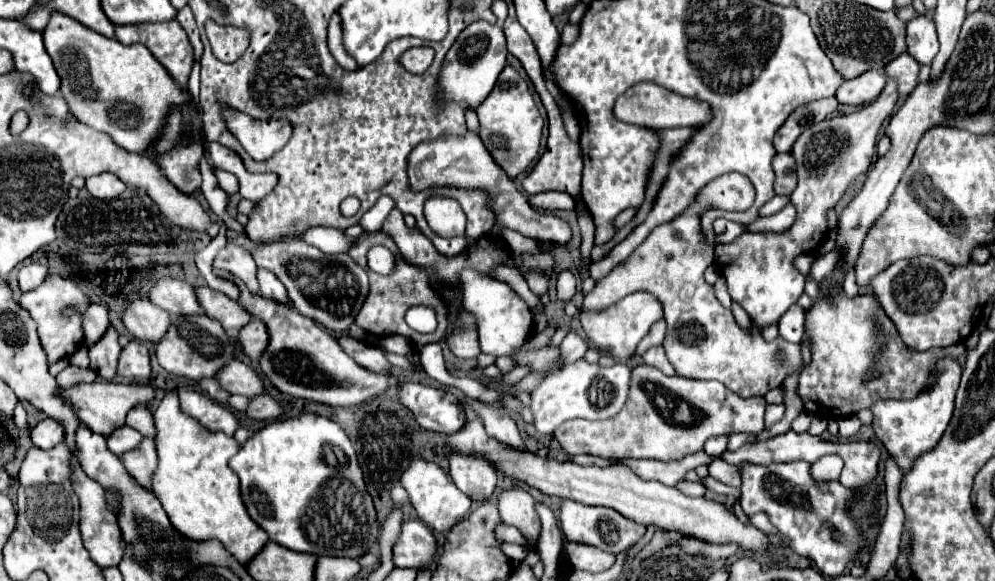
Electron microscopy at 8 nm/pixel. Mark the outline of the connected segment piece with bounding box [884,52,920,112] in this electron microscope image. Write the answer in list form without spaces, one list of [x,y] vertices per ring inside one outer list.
[[[906,52],[906,54],[900,54],[894,62],[890,62],[884,70],[886,70],[886,76],[898,78],[899,99],[895,108],[896,112],[908,96],[914,92],[914,88],[916,88],[916,84],[918,84],[920,64]]]

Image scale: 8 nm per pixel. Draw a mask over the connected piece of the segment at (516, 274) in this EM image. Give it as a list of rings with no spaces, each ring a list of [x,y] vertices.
[[[500,265],[493,268],[489,275],[506,282],[529,306],[530,309],[541,310],[542,303],[530,290],[526,280],[516,268]]]

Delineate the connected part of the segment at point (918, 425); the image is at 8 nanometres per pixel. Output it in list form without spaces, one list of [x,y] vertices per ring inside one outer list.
[[[944,356],[938,358],[932,364],[930,380],[926,388],[912,400],[880,400],[872,404],[874,412],[874,434],[876,438],[886,446],[890,456],[898,462],[902,472],[910,470],[910,462],[918,458],[918,454],[924,454],[934,444],[938,444],[938,438],[942,438],[954,410],[954,396],[960,384],[962,368],[956,358]]]

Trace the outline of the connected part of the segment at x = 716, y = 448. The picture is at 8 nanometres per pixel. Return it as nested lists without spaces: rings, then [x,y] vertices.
[[[718,436],[718,438],[710,438],[710,440],[706,440],[706,446],[704,446],[704,450],[706,450],[706,454],[710,454],[710,456],[716,456],[716,454],[722,454],[724,450],[726,450],[726,436]]]

